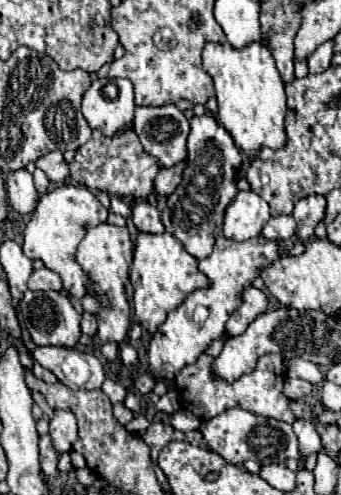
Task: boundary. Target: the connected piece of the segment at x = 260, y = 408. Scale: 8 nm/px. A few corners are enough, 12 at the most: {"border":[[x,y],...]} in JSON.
{"border":[[204,352],[176,376],[200,420],[240,408],[292,424],[308,404],[284,396],[284,358],[264,354],[234,382]]}

